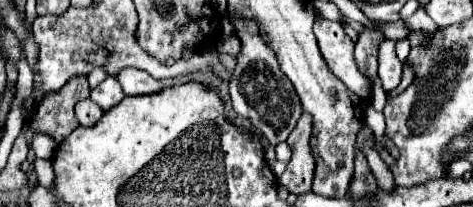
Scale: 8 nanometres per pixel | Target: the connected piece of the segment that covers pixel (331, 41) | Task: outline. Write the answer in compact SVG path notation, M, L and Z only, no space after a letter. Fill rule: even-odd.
M317 17L317 43L329 69L347 85L349 91L367 99L369 81L357 71L353 61L353 41L345 35L343 27L335 21Z

